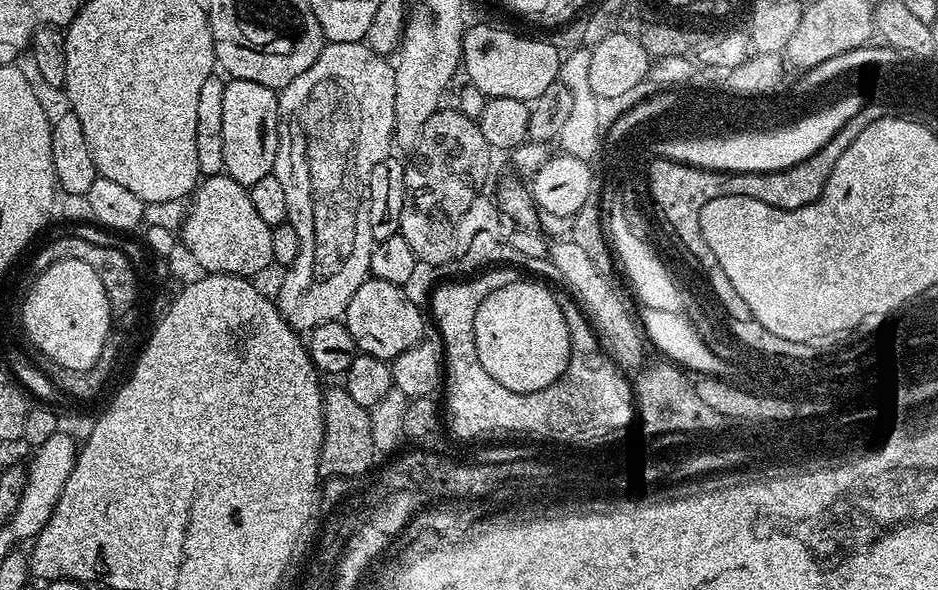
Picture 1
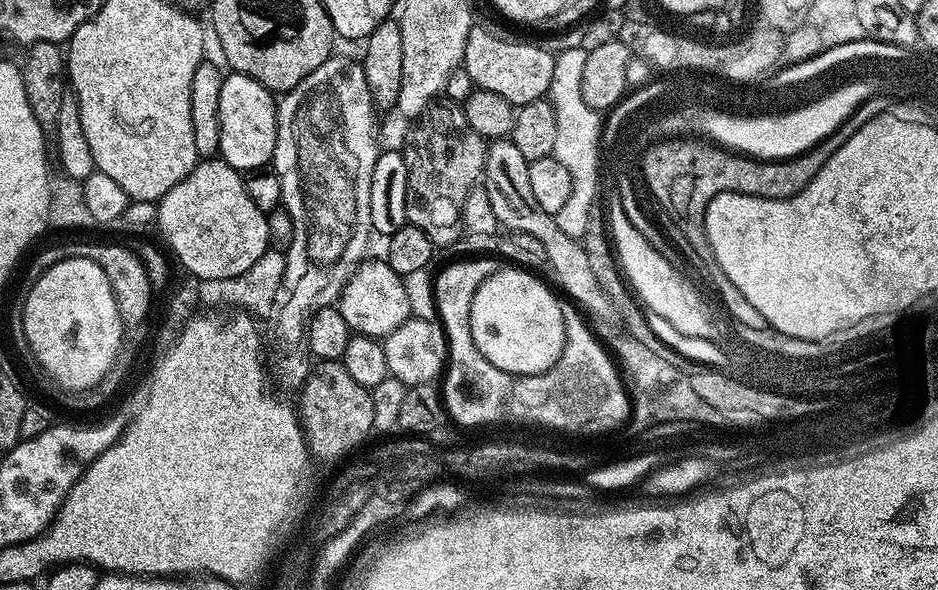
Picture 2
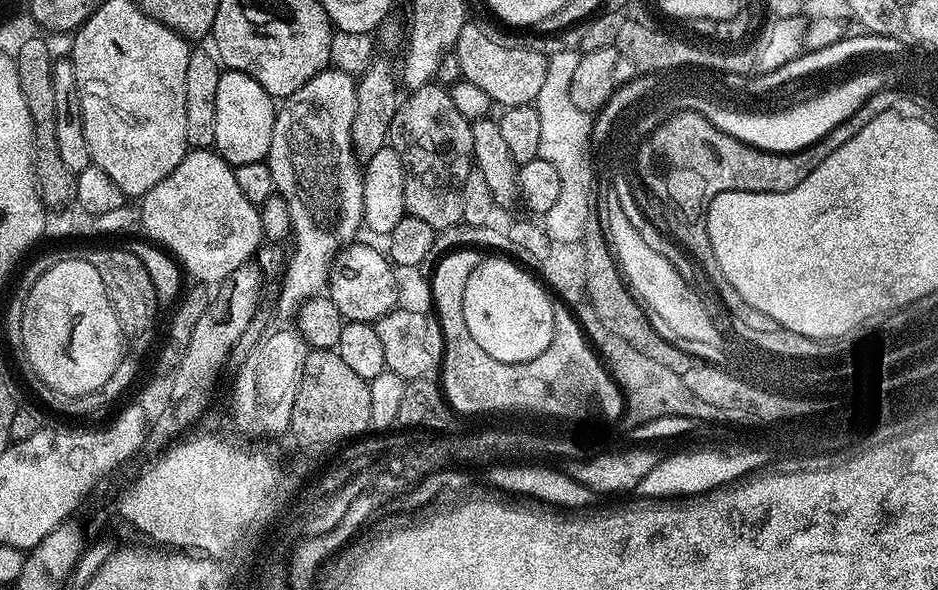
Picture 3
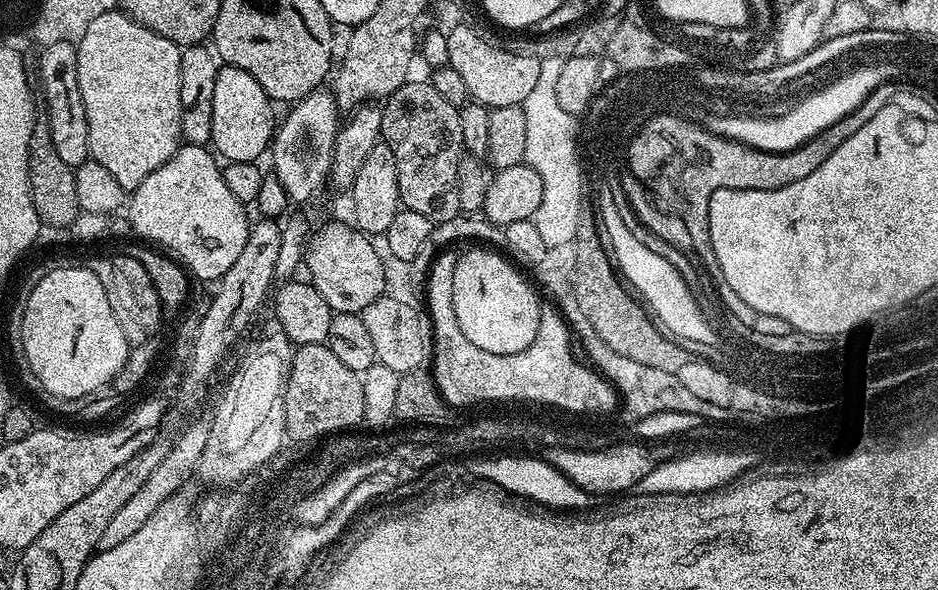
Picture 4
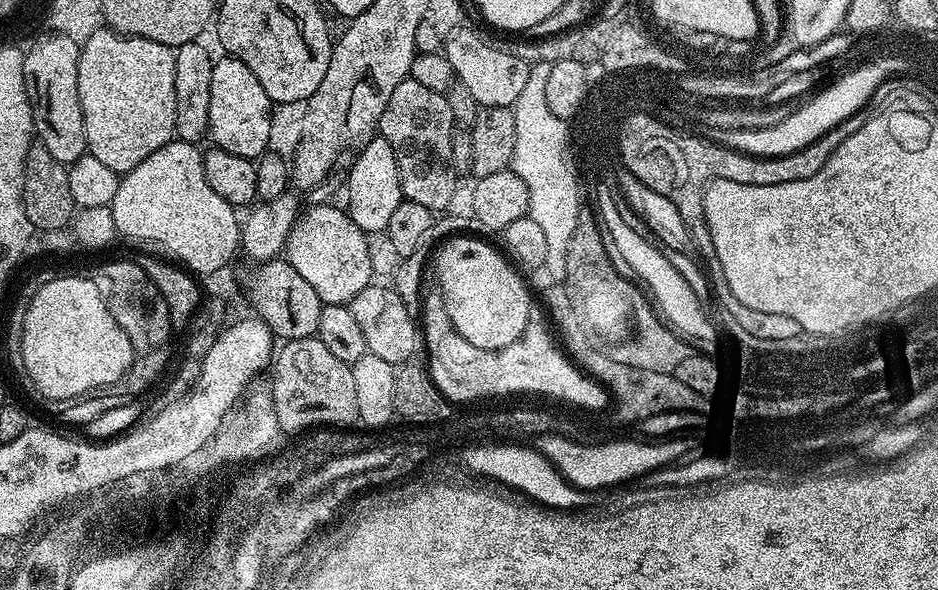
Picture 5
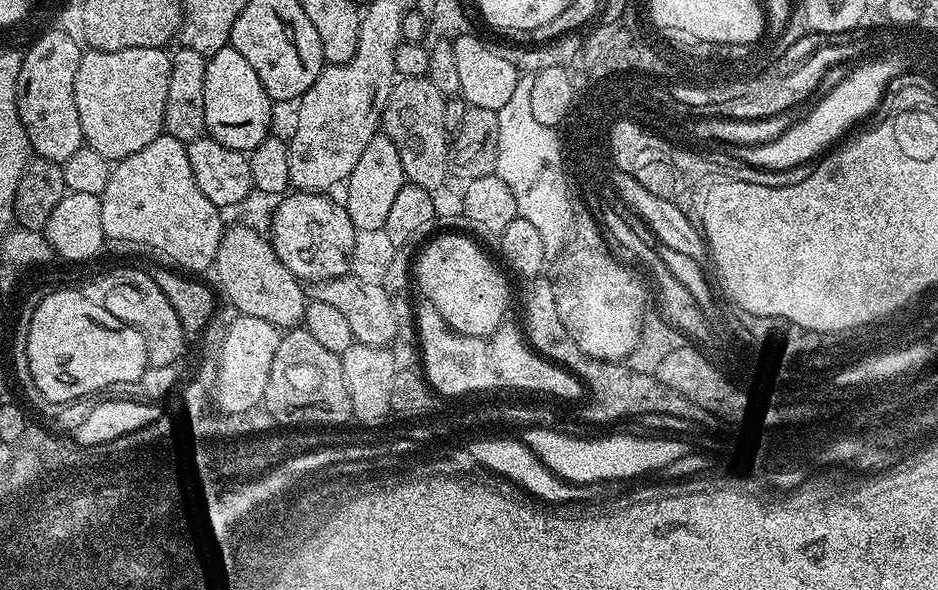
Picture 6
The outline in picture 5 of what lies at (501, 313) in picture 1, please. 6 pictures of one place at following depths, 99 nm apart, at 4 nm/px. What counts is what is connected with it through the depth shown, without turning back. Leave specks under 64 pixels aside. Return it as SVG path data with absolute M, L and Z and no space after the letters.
M456 234L435 249L434 284L445 300L446 311L455 330L482 350L498 351L523 334L528 311L534 304L528 299L529 285L520 281L519 274L515 272L517 269L503 255L500 257L486 241L475 240L474 236Z

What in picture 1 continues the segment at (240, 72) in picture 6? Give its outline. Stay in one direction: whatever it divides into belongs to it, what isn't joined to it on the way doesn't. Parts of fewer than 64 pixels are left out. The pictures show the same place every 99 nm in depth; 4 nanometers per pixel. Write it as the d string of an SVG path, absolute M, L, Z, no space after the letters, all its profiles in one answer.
M229 79L222 94L222 154L224 172L245 186L258 182L258 178L273 175L280 141L280 97L277 89L267 88L258 82Z

